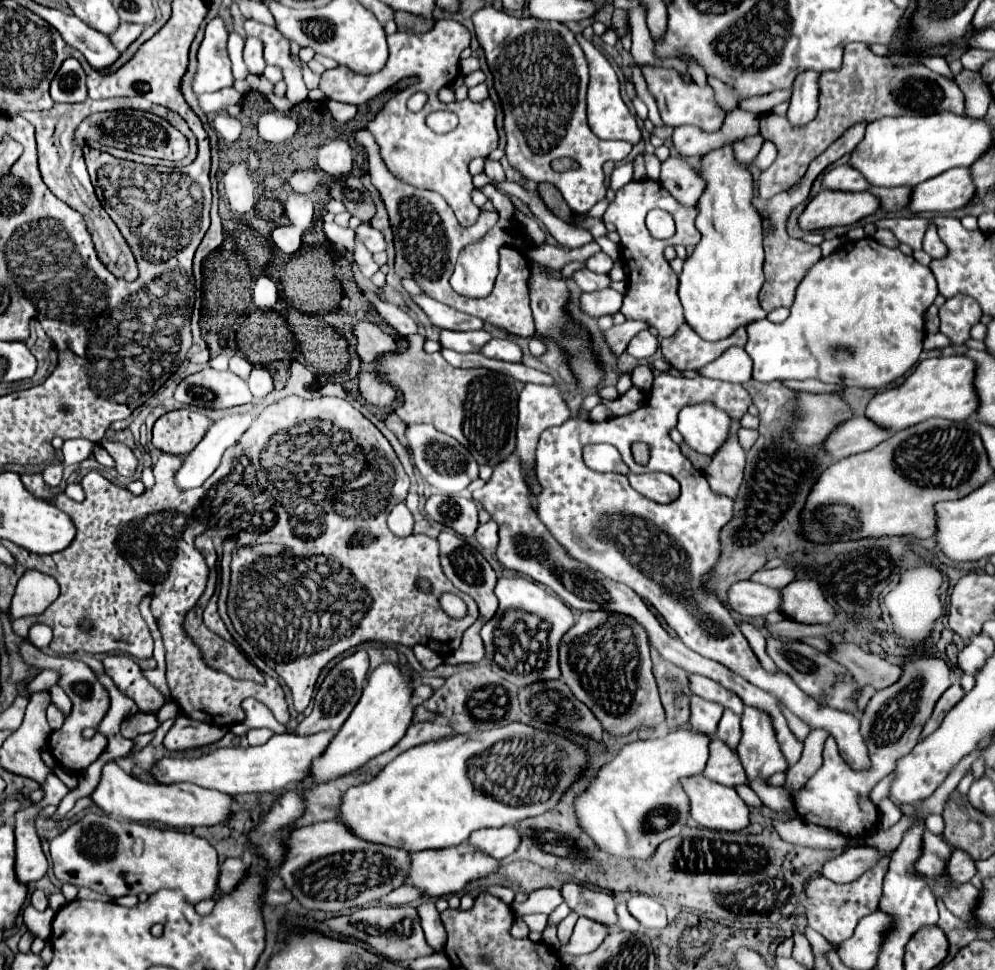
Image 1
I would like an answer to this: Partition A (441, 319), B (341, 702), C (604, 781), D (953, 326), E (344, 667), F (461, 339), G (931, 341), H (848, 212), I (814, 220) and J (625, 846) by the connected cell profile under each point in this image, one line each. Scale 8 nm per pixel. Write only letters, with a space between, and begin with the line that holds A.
A
B E
C J
D
F
G
H I

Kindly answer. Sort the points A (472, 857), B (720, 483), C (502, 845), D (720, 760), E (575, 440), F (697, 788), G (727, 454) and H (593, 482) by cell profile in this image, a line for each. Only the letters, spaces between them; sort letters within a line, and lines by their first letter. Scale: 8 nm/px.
A
B G
C
D
E H
F

